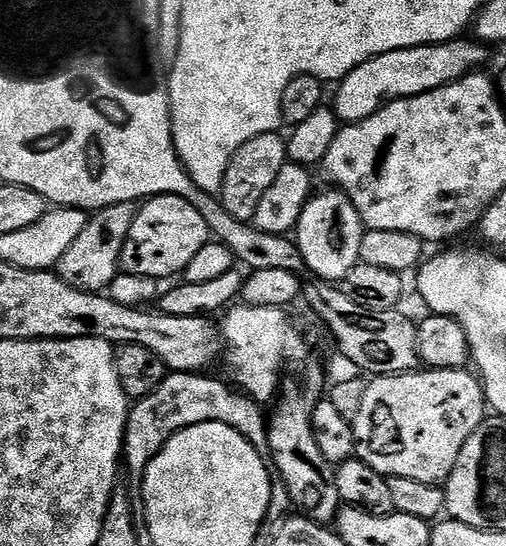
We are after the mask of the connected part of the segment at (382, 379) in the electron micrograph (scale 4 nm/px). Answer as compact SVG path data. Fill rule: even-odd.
M468 368L426 369L393 376L374 376L369 381L367 395L359 419L352 421L356 456L363 463L375 467L386 479L402 477L419 479L419 483L441 485L448 481L459 451L475 435L475 431L487 420L487 402L481 382Z

